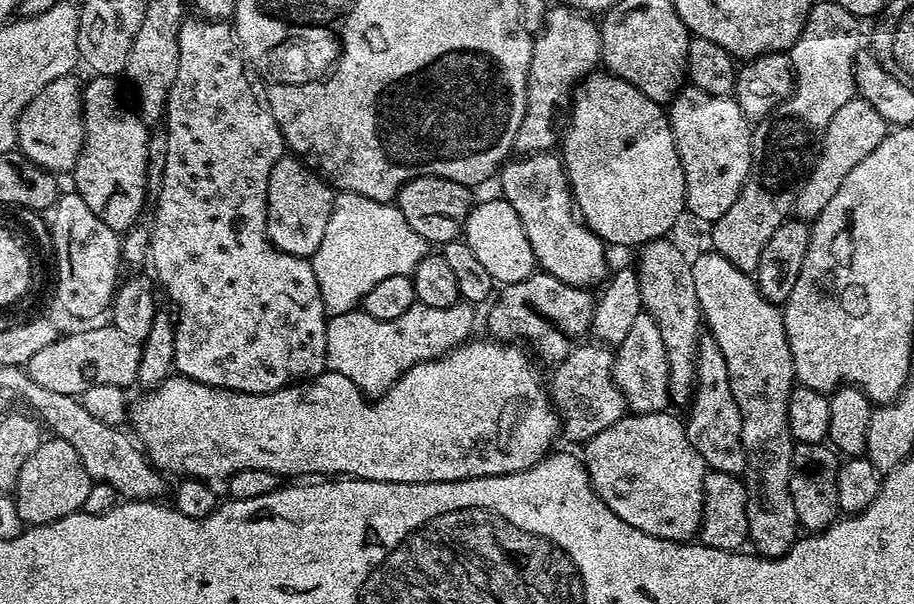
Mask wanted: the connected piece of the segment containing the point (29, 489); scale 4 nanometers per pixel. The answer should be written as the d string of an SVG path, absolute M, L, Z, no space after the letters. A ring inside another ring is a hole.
M45 439L38 450L27 453L19 465L14 489L16 512L28 526L49 524L58 518L66 518L83 509L86 494L90 494L93 483L86 474L86 466L82 466L82 458L78 458L70 442Z

